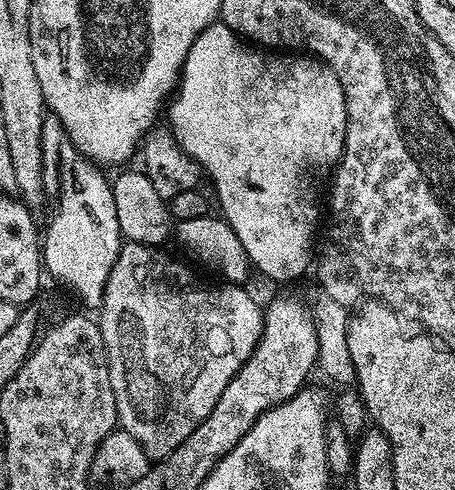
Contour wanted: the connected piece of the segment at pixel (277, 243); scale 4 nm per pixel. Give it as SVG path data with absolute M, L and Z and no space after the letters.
M214 22L201 31L199 38L195 38L191 46L185 59L179 92L189 96L189 108L183 109L173 120L174 126L177 127L175 137L181 149L200 165L204 175L206 177L209 175L213 179L213 188L217 191L218 202L221 203L220 215L229 223L231 230L235 230L239 242L243 242L243 250L249 255L250 265L256 271L258 268L269 280L299 279L308 268L310 271L311 261L315 256L315 252L312 252L313 235L317 232L317 219L321 216L321 208L317 205L317 176L327 175L328 177L345 150L345 127L349 121L349 115L345 109L343 88L335 70L331 70L328 64L309 54L270 54L260 47L250 46L226 24Z

